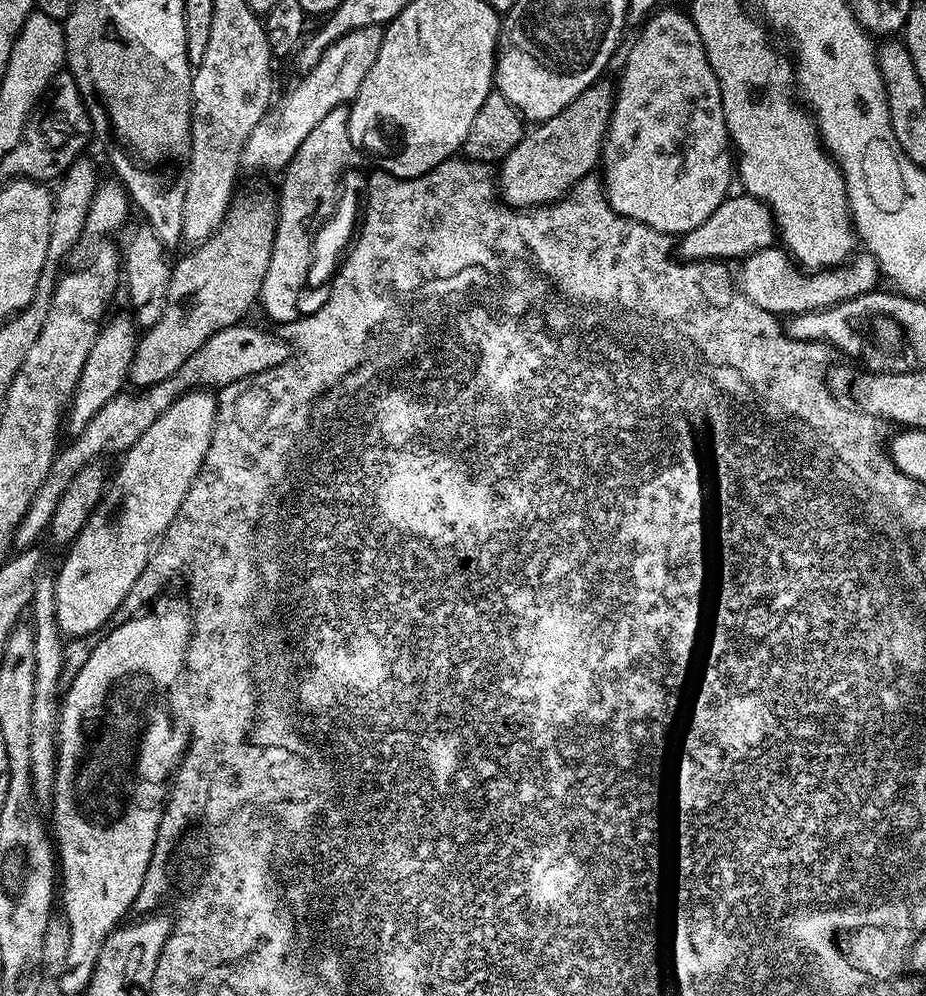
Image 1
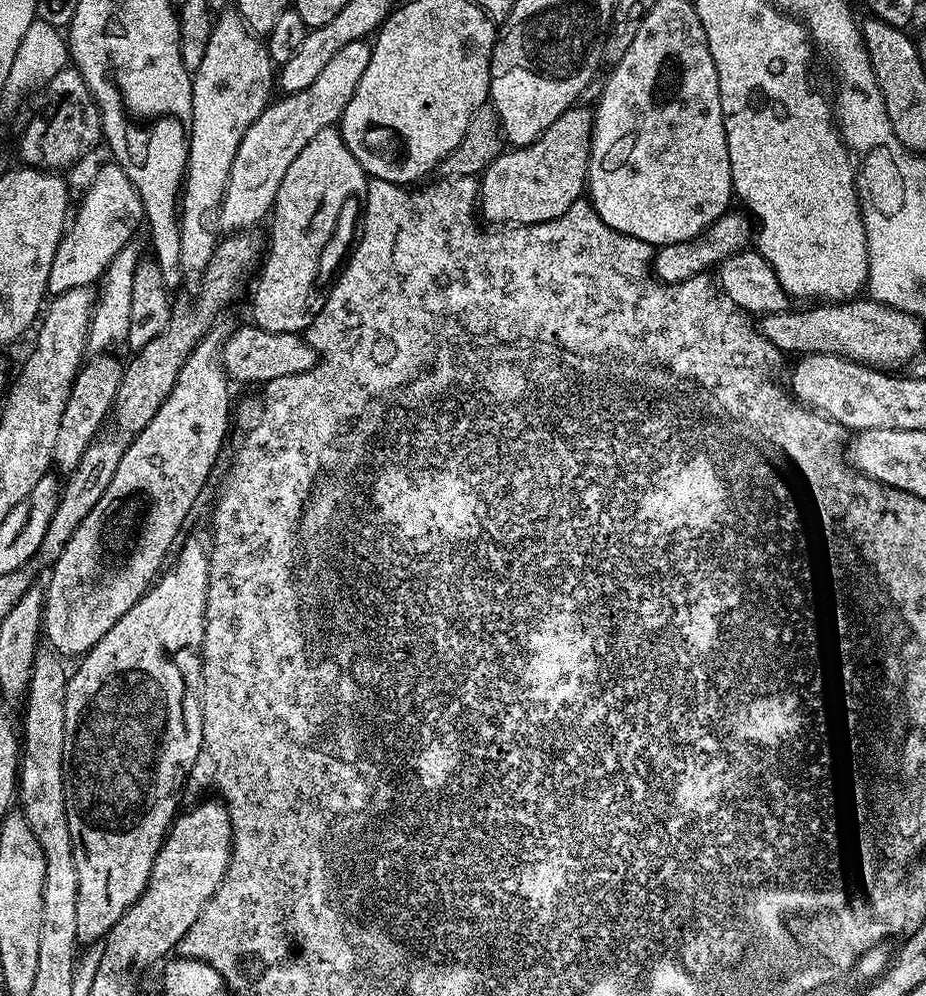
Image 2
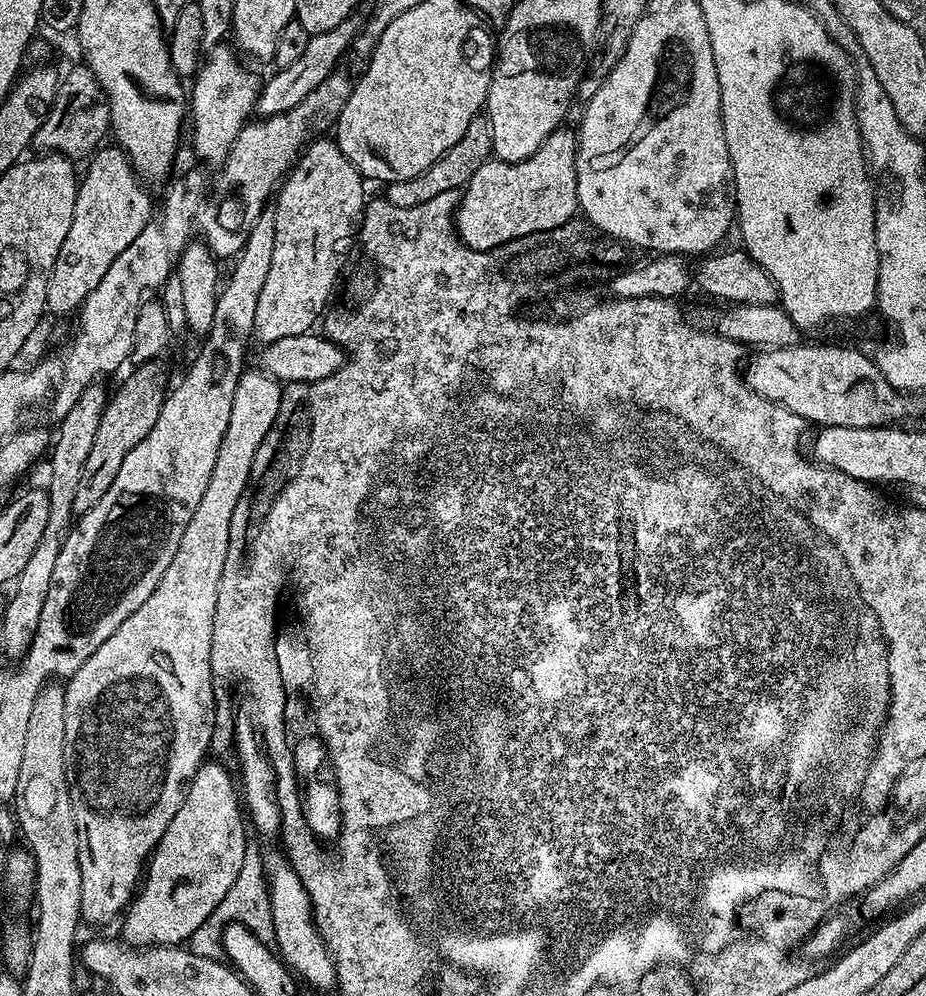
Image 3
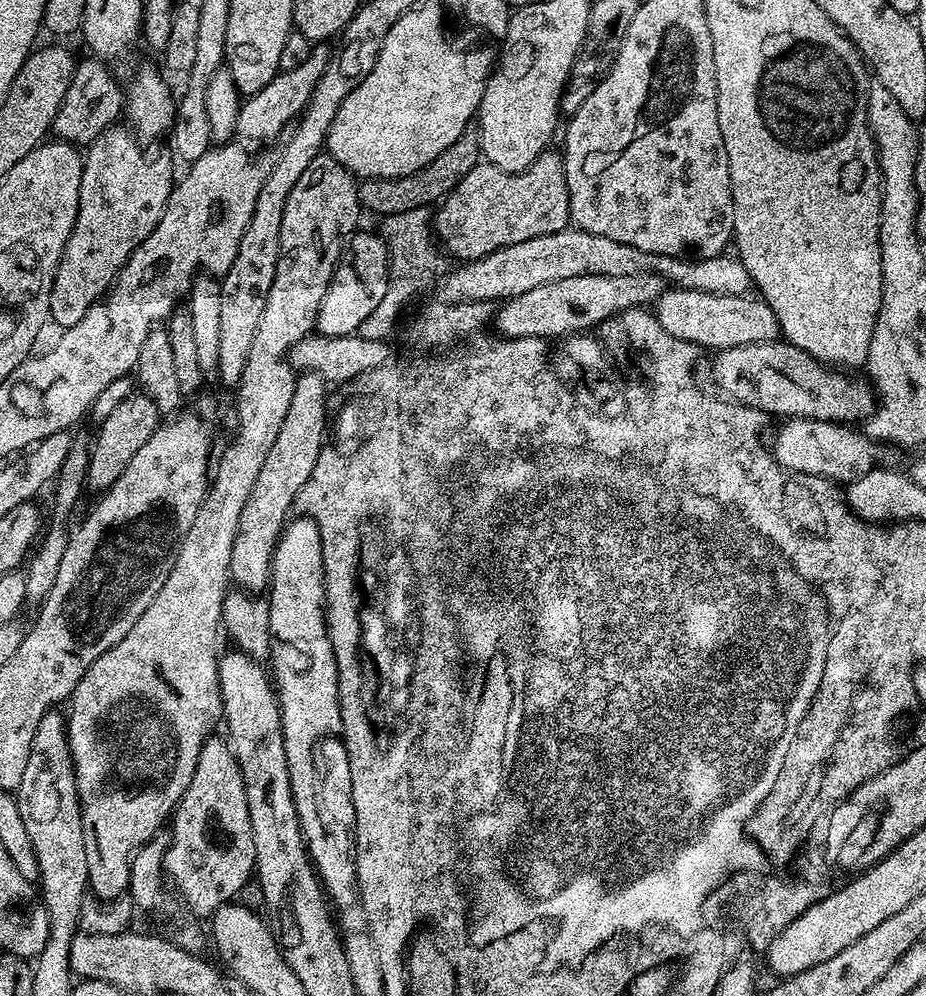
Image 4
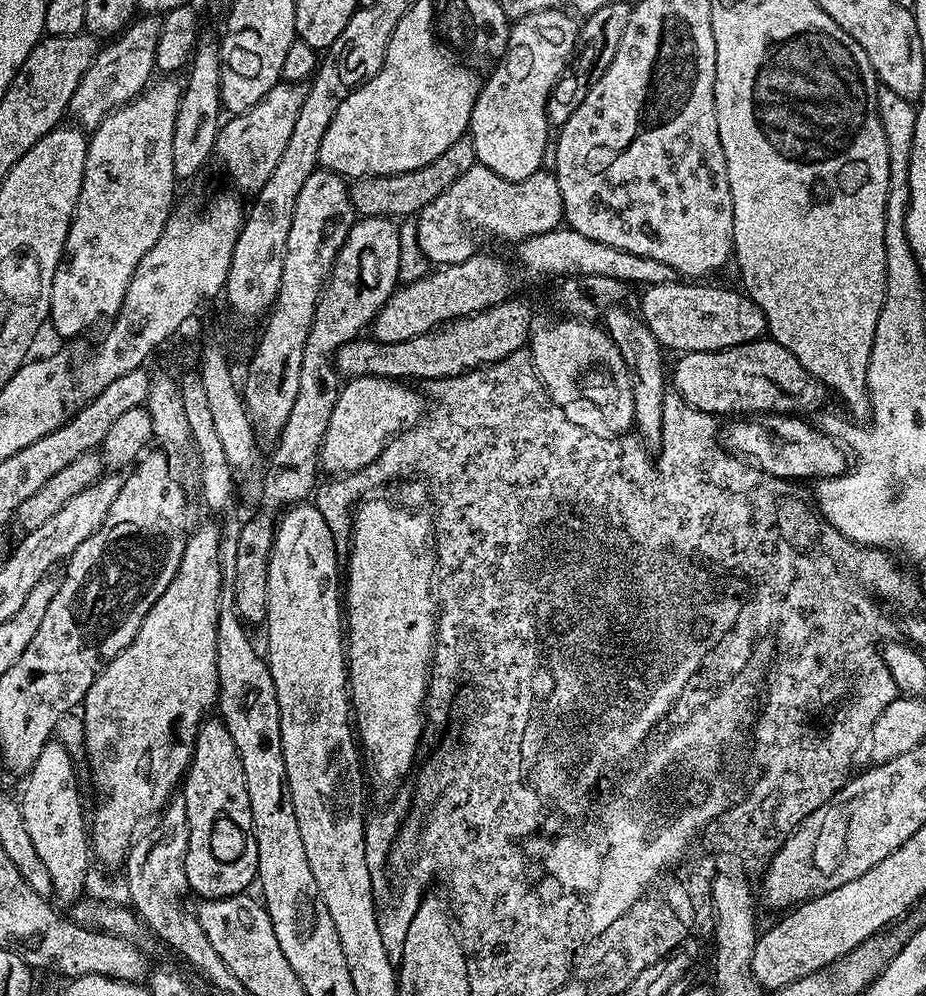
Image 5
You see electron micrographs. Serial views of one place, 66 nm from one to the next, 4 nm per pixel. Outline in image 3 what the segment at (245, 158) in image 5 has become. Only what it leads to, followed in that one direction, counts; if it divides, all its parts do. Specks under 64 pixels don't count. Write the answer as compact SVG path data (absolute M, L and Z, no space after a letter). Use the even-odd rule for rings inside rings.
M353 14L342 22L338 22L338 26L334 26L334 30L326 30L322 34L309 36L302 58L297 58L291 66L276 68L273 76L261 83L260 93L256 99L256 112L261 117L265 117L282 114L286 110L294 110L294 106L298 106L298 102L302 102L302 98L306 98L306 94L310 94L310 90L318 90L318 86L322 86L322 82L326 82L328 75L337 71L336 59L344 51L347 53L351 49L352 43L360 33L362 20L361 17L358 17L359 15Z

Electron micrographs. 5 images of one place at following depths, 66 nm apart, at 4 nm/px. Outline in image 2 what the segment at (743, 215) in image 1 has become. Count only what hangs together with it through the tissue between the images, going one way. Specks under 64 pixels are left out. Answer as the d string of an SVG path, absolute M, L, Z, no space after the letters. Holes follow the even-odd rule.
M735 210L725 212L713 224L710 224L701 236L695 236L692 240L659 245L652 257L651 267L656 279L661 284L677 284L707 273L734 253L747 249L754 236L754 224L743 211L740 212L735 212Z

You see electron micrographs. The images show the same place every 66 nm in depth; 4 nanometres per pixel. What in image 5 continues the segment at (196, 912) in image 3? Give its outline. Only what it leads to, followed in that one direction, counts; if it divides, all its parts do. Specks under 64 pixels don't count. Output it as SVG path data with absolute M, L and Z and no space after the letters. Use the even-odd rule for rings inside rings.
M215 718L205 719L204 723L196 731L196 741L194 742L194 750L192 751L192 761L188 763L187 773L182 781L182 794L186 798L186 818L190 826L190 836L188 838L188 849L186 850L186 858L184 865L186 866L186 874L188 875L188 886L193 893L197 892L197 897L206 900L221 900L227 896L239 896L247 893L248 888L253 887L254 881L257 879L256 871L258 870L258 842L254 838L254 830L252 829L252 815L250 814L250 794L246 790L246 778L242 774L242 762L238 750L234 746L234 738L230 738L230 730L226 730L223 719ZM212 840L220 840L220 856L216 853L216 848L212 845Z

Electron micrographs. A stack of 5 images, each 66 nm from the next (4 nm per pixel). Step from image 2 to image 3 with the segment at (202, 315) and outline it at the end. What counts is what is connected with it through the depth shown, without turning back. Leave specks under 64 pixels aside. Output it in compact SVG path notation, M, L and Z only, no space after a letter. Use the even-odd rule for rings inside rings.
M160 362L137 364L133 372L111 393L108 404L102 414L102 422L98 422L98 435L94 437L94 446L82 465L82 474L78 477L78 486L74 489L72 511L76 514L89 512L110 490L110 482L118 475L118 466L122 466L122 458L154 430L154 422L158 422L160 407L164 404L166 387L164 388L164 368Z

